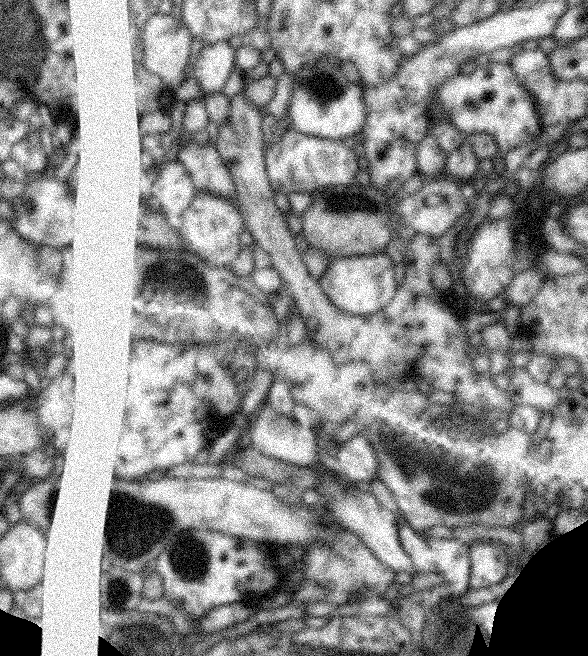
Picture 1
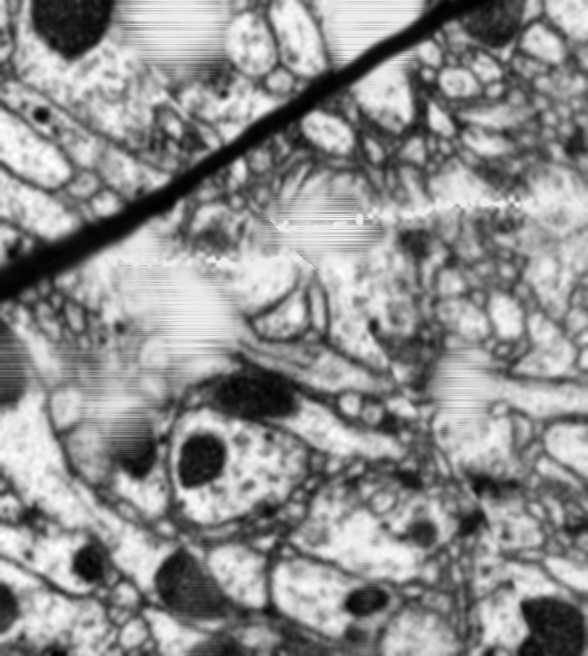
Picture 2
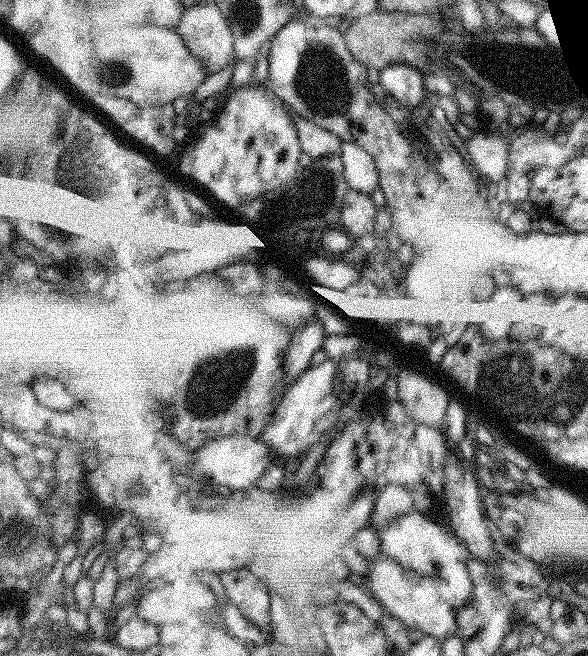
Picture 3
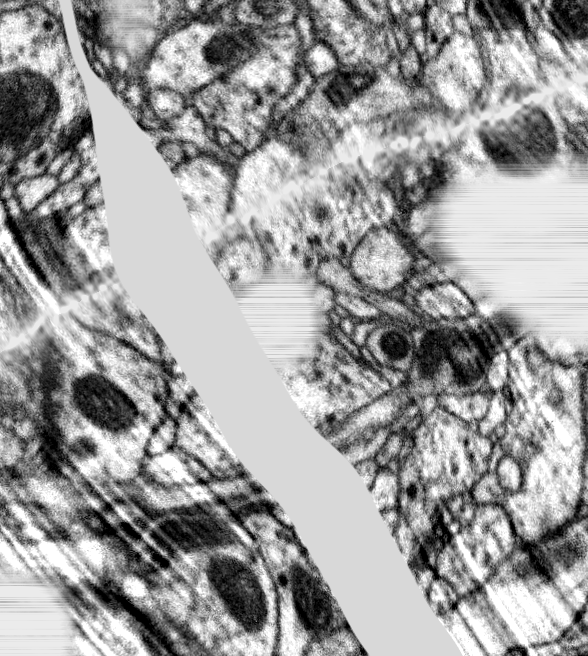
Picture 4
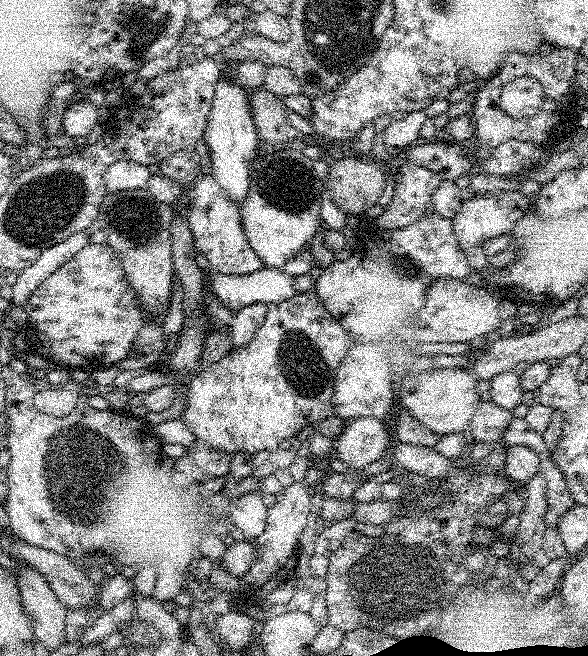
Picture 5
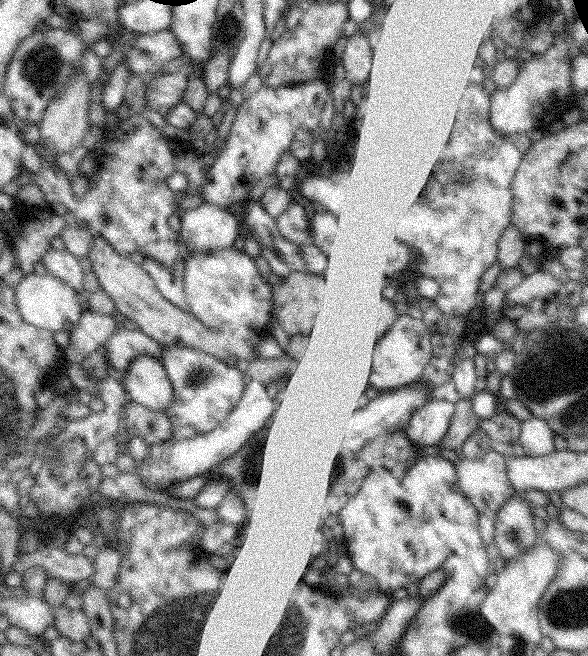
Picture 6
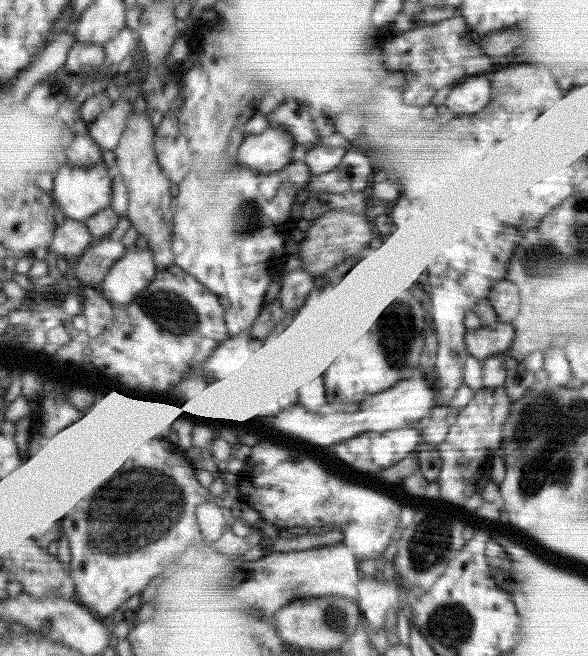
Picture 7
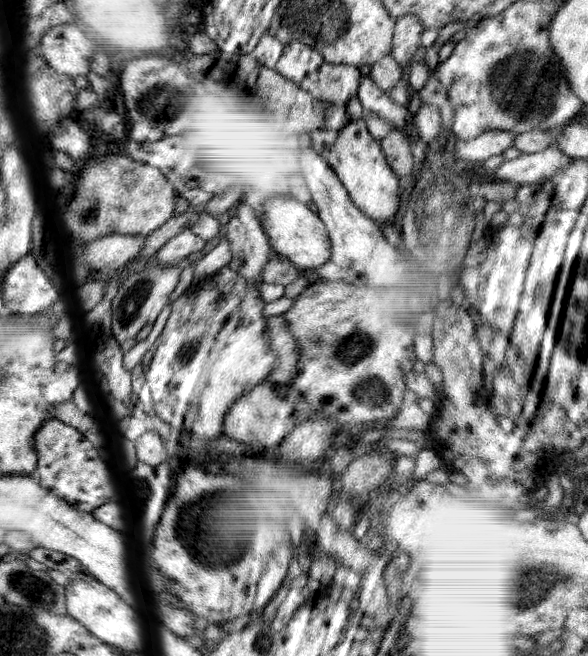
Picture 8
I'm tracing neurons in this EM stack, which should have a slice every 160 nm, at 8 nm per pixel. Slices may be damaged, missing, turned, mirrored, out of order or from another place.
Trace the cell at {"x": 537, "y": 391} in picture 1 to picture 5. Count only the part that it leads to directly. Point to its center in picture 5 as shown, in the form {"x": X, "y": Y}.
{"x": 271, "y": 122}

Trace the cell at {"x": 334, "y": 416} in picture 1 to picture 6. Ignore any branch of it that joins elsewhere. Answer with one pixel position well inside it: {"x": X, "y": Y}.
{"x": 464, "y": 421}

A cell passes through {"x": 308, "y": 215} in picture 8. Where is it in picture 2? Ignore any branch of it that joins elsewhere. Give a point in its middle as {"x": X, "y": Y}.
{"x": 336, "y": 135}

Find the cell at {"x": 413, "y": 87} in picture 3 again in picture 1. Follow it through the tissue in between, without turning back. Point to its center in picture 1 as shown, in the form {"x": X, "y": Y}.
{"x": 356, "y": 459}

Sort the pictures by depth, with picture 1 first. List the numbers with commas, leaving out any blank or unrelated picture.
1, 6, 7, 5, 3, 2, 4, 8

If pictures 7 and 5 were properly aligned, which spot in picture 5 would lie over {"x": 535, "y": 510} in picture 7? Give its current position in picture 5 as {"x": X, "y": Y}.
{"x": 96, "y": 60}

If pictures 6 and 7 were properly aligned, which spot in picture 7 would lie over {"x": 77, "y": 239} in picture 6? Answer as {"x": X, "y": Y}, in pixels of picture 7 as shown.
{"x": 118, "y": 142}

